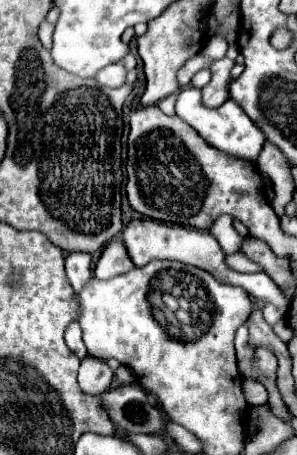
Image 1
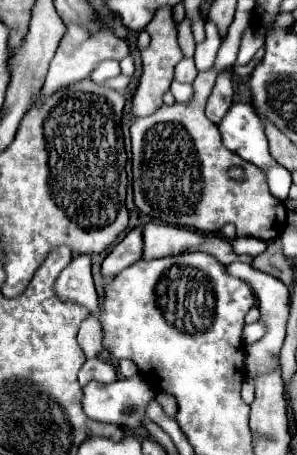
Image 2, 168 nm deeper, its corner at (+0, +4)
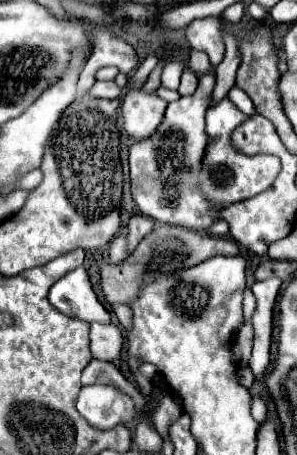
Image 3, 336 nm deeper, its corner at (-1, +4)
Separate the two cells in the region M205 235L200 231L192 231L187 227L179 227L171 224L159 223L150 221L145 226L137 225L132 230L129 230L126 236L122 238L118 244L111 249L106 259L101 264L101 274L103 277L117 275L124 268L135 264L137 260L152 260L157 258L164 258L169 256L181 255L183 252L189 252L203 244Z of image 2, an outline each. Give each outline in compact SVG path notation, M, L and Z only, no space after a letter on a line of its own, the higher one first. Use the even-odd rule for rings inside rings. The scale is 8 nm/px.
M150 221L143 226L143 259L181 255L203 244L205 235L187 227Z
M137 225L129 230L126 236L111 249L101 264L103 277L117 275L124 268L143 259L143 227Z

